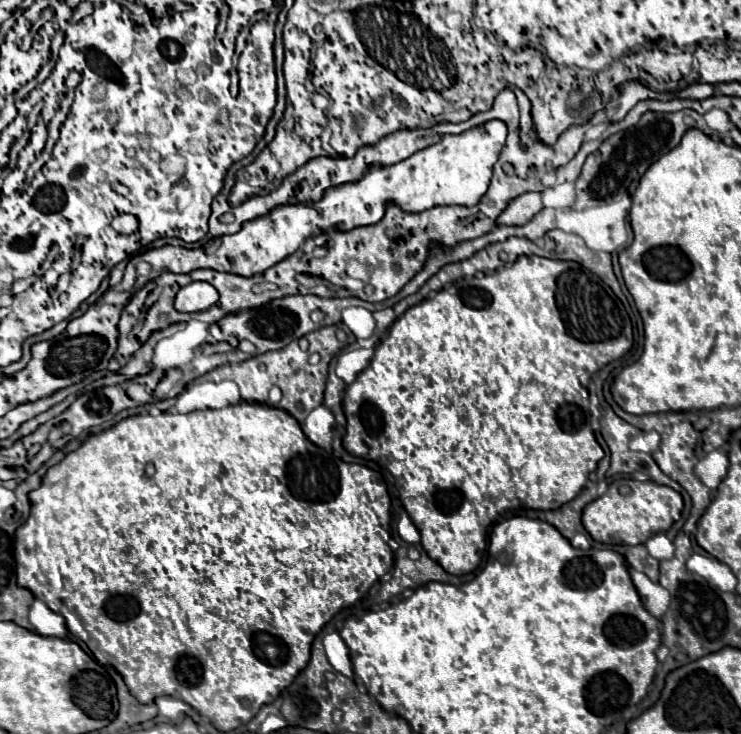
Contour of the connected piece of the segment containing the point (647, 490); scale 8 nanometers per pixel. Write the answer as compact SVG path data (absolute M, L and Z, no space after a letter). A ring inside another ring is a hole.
M621 480L609 484L605 496L589 502L583 510L583 526L591 534L593 540L603 544L627 544L637 546L645 544L651 536L659 532L667 532L679 518L683 510L683 498L669 486L661 486L655 482L639 482L639 480ZM627 484L631 494L621 494L619 486Z

